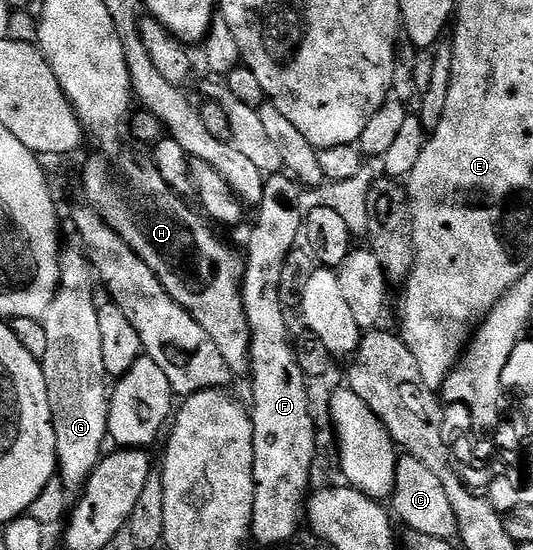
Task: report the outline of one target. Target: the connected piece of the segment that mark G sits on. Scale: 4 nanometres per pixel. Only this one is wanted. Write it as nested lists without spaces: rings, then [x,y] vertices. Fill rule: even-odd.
[[[70,248],[59,255],[60,284],[46,315],[42,317],[44,334],[48,334],[48,354],[42,359],[44,382],[48,386],[48,406],[52,410],[56,430],[58,471],[63,486],[78,490],[96,470],[104,455],[102,443],[107,443],[108,375],[104,368],[100,346],[100,327],[97,322],[99,301],[94,301],[96,273],[85,251]]]

